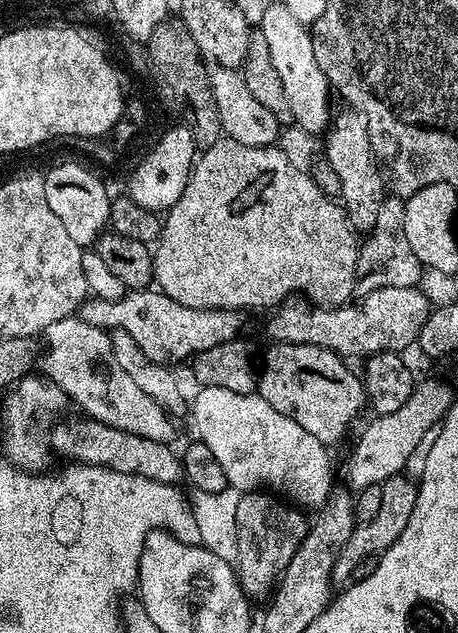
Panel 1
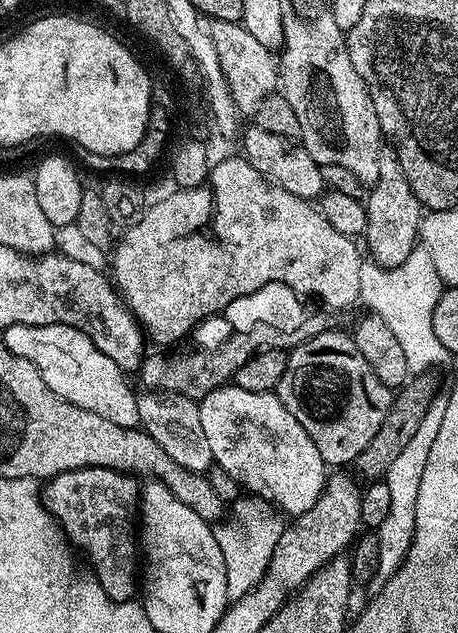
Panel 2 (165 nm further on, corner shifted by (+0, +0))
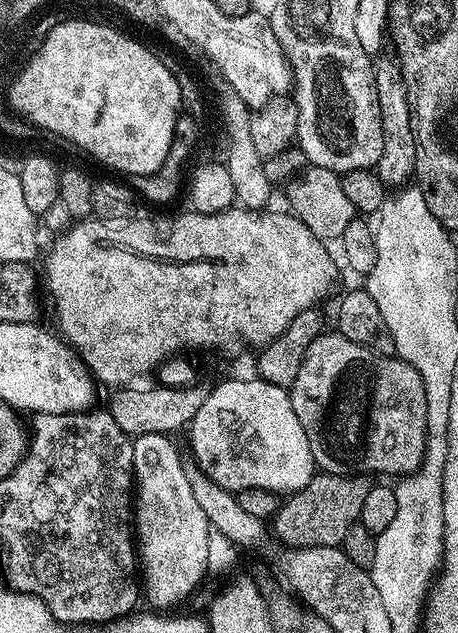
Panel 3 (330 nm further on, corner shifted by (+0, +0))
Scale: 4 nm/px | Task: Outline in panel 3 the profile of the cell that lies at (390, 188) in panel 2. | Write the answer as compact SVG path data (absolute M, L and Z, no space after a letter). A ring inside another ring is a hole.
M384 54L375 61L376 93L378 110L382 118L382 158L376 163L374 171L386 186L404 186L413 179L416 167L416 139L412 125L412 111L406 94L404 79L400 77L400 66L392 54Z

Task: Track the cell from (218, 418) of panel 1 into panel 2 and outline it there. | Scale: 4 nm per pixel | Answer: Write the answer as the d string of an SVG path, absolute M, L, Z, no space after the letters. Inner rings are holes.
M225 386L206 394L199 401L199 406L202 431L210 441L210 454L215 467L226 470L226 474L237 480L245 493L272 501L281 512L292 518L301 516L310 510L310 506L314 506L314 502L318 502L326 479L324 459L322 454L318 454L318 446L314 446L310 434L302 430L302 422L298 422L298 418L294 418L294 414L282 406L280 397L275 392L255 392Z

